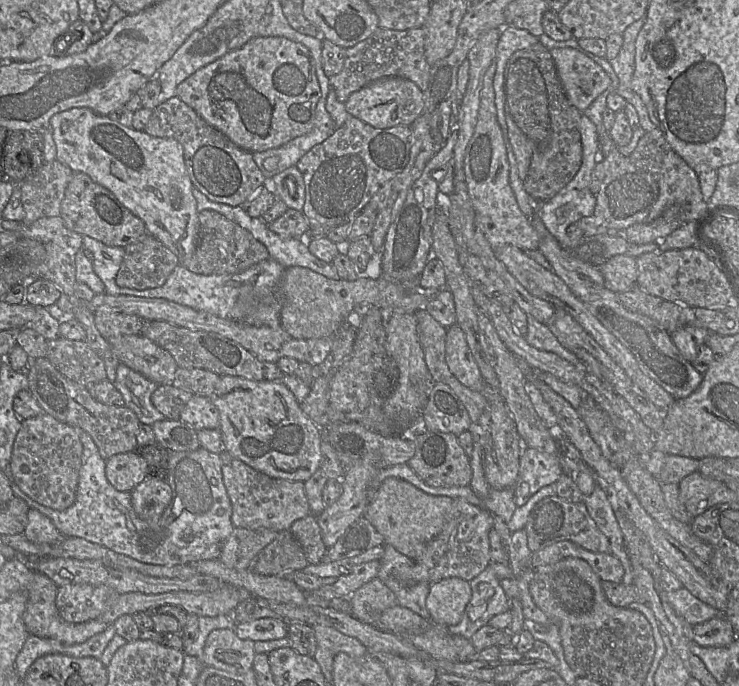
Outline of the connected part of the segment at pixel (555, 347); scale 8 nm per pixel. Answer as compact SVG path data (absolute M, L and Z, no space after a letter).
M528 316L528 331L525 335L527 342L539 350L552 352L572 363L578 370L586 370L585 365L575 353L565 348L551 332L547 324L541 323L533 316Z

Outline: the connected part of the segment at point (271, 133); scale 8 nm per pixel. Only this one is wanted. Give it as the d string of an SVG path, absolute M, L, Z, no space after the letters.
M279 36L252 38L242 47L200 68L176 88L176 97L236 145L252 153L280 147L310 132L314 127L320 96L315 62L309 49Z

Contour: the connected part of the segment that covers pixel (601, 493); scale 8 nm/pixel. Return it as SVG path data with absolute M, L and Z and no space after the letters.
M597 485L594 491L584 498L585 505L591 518L600 531L607 537L611 553L616 556L624 567L624 584L633 583L631 560L624 543L624 536L619 526L616 514L605 491Z

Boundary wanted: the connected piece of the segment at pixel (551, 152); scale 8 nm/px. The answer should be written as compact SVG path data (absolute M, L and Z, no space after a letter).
M539 41L516 51L504 73L504 100L509 141L519 178L526 192L539 203L551 200L577 174L582 164L581 113L568 100L554 60Z

